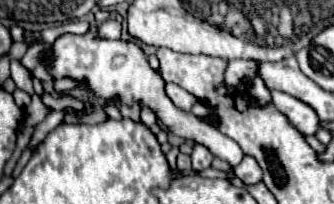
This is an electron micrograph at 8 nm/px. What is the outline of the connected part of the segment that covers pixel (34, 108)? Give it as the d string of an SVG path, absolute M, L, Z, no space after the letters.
M33 93L31 96L31 103L26 108L26 122L29 125L36 126L45 119L48 113L49 108L43 104L40 96Z

